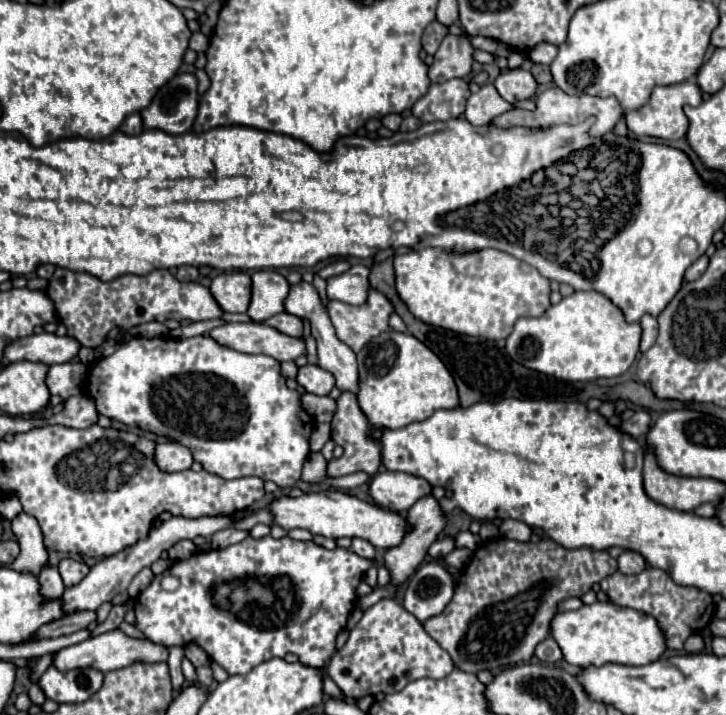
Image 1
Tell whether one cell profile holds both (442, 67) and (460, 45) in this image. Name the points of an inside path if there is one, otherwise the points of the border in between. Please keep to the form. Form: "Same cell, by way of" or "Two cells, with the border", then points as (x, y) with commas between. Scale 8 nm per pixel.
Same cell, by way of (459, 60)

